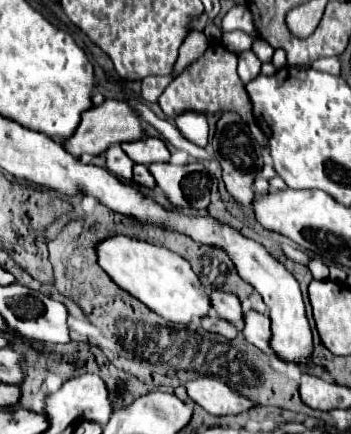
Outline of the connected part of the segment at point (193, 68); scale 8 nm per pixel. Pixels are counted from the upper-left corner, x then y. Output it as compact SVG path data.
M211 44L203 56L191 62L159 96L159 106L167 118L177 118L185 112L199 114L217 114L217 112L235 112L243 118L245 124L255 120L253 107L244 83L237 73L238 55L227 50L221 44Z

